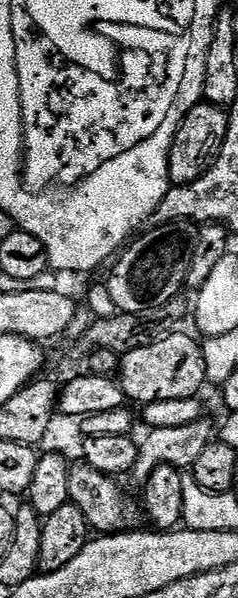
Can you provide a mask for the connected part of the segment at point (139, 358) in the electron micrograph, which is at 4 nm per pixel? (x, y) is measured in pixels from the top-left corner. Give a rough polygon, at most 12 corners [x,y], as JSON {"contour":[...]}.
{"contour":[[188,334],[121,354],[131,402],[201,394],[206,357]]}

